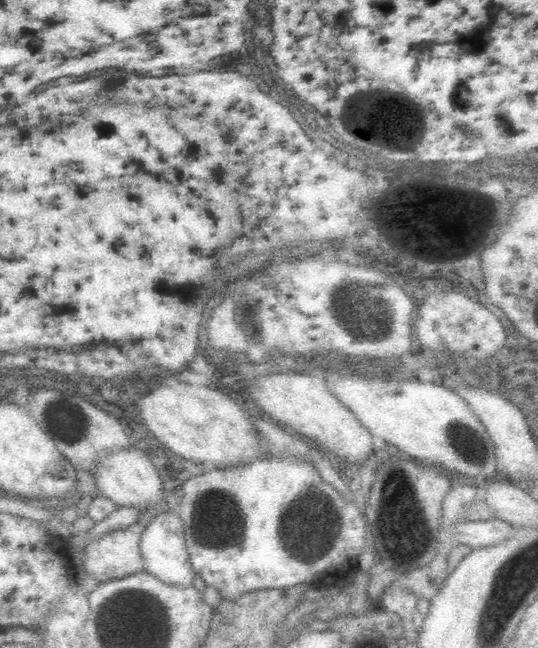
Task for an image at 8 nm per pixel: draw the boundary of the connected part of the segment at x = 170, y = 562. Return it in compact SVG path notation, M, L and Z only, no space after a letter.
M173 510L158 513L158 516L149 516L139 547L144 570L148 574L160 578L166 584L192 586L194 570L192 570L191 562L188 560L189 553L185 545L185 532L181 518Z

